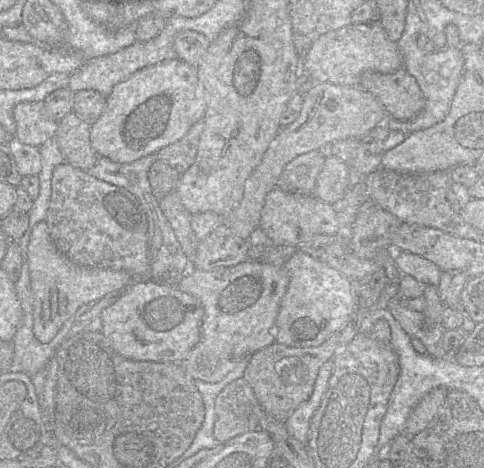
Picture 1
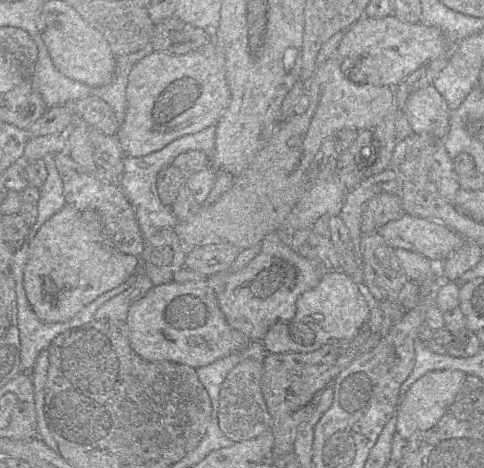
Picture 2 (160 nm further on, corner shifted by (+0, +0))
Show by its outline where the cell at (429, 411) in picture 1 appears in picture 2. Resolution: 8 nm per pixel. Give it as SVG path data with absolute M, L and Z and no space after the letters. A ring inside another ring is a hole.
M445 370L445 371L430 371L416 380L406 394L401 398L396 411L396 432L408 440L416 433L422 433L432 428L445 414L447 409L454 402L457 393L459 392L467 374L460 370Z

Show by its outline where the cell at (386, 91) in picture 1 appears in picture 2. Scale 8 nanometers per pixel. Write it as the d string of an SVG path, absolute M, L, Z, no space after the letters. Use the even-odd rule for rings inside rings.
M432 85L412 93L401 114L407 118L414 134L429 134L443 140L449 133L451 111Z

